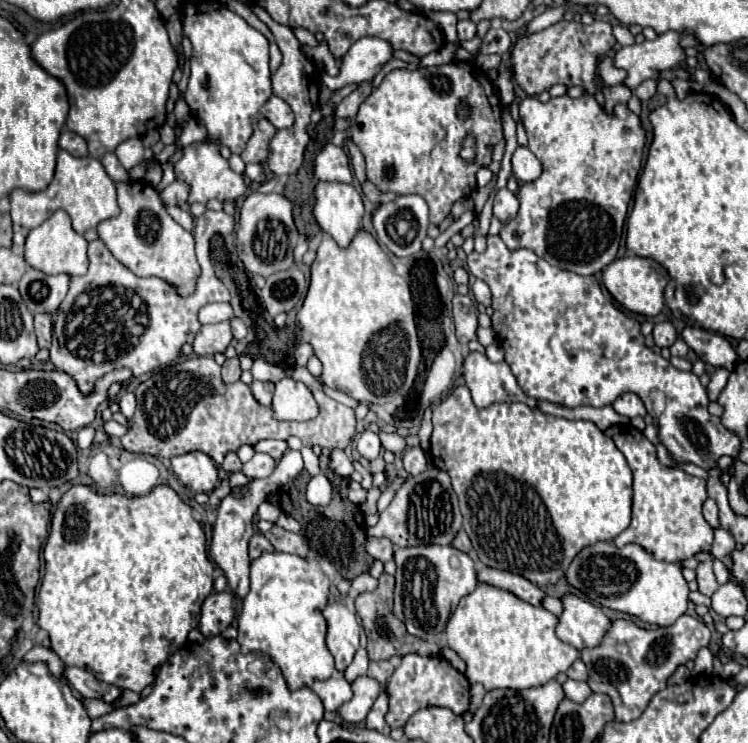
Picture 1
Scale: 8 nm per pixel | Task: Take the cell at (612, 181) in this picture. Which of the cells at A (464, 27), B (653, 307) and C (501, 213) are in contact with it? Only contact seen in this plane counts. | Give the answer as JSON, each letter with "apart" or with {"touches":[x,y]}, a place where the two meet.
{"A":"apart","B":{"touches":[608,264]},"C":{"touches":[517,210]}}

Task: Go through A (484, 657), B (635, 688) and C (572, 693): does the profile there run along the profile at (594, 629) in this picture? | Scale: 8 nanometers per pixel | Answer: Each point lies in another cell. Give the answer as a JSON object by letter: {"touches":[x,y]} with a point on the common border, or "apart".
{"A":{"touches":[563,640]},"B":{"touches":[600,641]},"C":"apart"}

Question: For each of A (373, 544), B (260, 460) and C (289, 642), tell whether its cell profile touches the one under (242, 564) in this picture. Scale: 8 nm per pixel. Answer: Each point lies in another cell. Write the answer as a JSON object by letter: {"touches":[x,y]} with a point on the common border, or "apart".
{"A":"apart","B":{"touches":[268,475]},"C":{"touches":[249,581]}}

